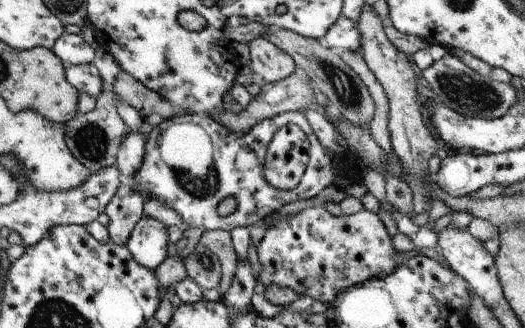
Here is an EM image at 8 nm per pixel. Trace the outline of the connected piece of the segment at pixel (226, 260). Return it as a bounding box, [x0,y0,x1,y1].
[199,229,237,296]

